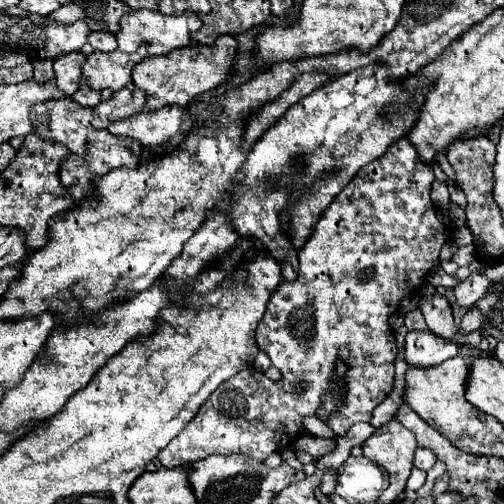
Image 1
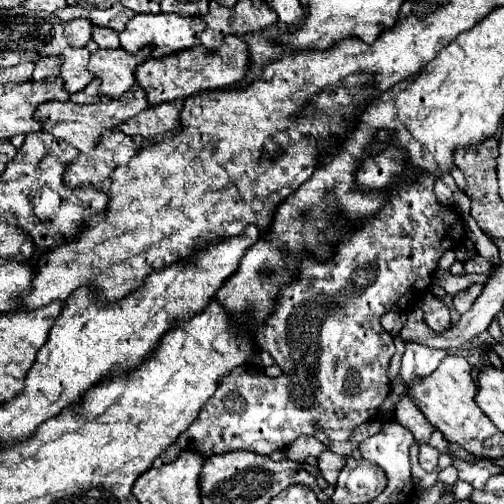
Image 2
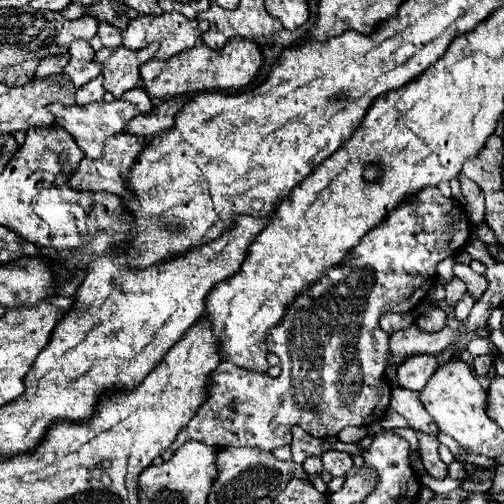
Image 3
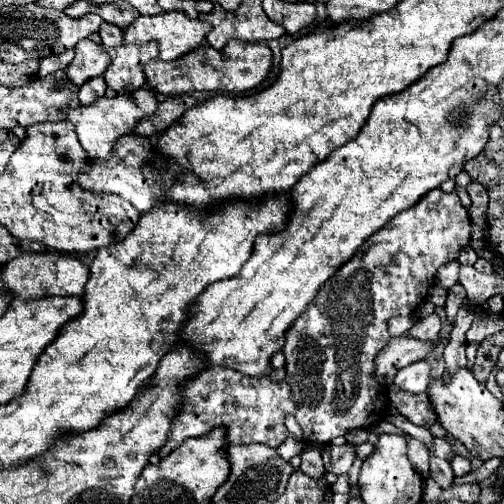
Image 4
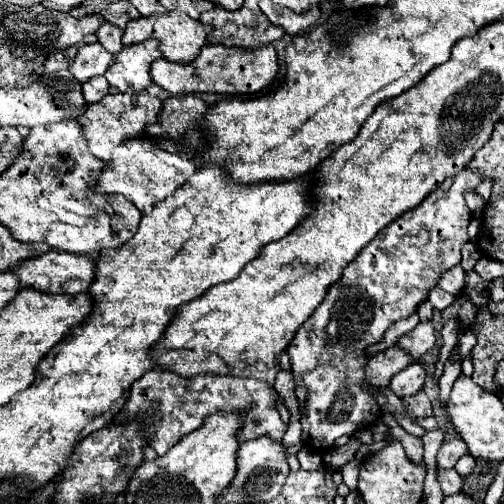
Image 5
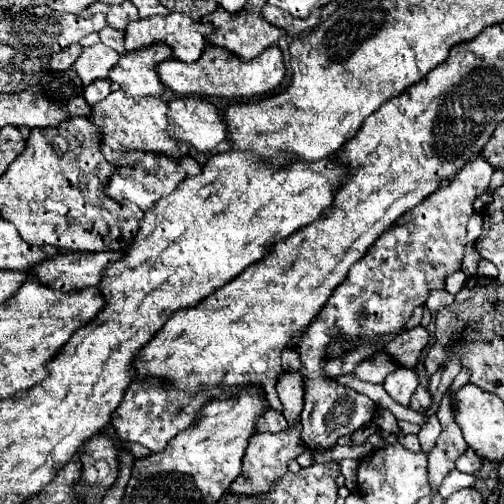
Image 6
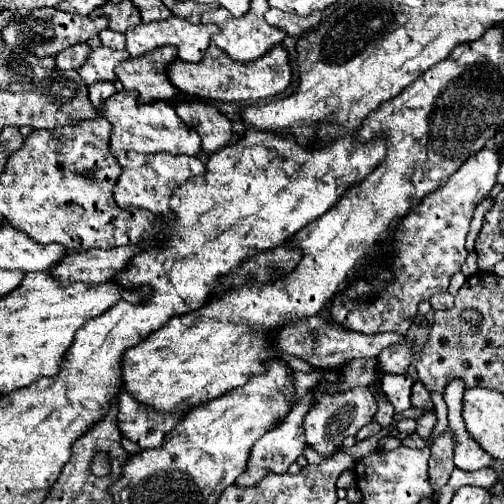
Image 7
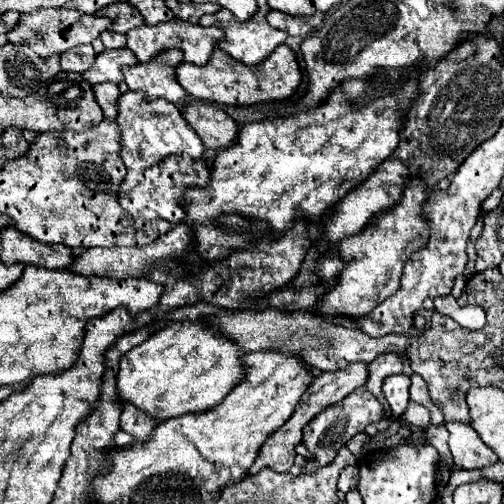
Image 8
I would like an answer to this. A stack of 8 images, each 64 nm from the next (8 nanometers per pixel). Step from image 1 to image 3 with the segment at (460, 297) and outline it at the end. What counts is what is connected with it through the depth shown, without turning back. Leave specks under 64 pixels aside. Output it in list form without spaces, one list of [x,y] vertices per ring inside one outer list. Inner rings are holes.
[[[464,294],[462,300],[460,300],[460,302],[456,304],[456,308],[454,308],[454,316],[456,316],[456,320],[458,320],[458,322],[466,322],[466,318],[468,318],[472,306],[474,306],[474,298],[472,298],[470,294]]]

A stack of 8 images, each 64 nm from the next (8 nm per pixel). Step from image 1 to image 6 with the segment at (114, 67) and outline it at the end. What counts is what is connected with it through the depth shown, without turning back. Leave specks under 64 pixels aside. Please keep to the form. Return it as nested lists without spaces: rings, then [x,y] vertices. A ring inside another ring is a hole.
[[[154,44],[152,48],[124,54],[116,68],[112,68],[110,80],[120,84],[120,88],[136,100],[162,96],[168,88],[162,84],[156,68],[168,58],[172,58],[172,48],[168,48],[168,44]]]

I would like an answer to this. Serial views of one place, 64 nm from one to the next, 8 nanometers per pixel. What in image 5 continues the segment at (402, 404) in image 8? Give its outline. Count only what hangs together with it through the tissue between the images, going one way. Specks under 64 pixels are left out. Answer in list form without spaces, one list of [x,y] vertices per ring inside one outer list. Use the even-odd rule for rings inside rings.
[[[412,362],[408,364],[402,372],[394,374],[388,388],[398,396],[398,398],[406,398],[406,396],[412,396],[416,394],[422,384],[424,384],[424,378],[426,378],[426,372],[422,368],[420,362]]]

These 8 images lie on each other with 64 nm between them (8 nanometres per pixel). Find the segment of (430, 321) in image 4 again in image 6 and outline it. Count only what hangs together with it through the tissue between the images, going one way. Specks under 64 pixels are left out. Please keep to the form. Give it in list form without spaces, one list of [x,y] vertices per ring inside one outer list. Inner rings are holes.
[[[416,326],[412,330],[400,332],[396,340],[384,346],[384,352],[394,360],[398,368],[414,368],[422,358],[422,350],[426,342],[428,342],[426,328]]]

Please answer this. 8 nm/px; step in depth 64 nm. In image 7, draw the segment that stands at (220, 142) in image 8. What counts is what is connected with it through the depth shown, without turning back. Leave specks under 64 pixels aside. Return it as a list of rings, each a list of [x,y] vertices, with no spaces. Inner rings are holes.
[[[178,100],[176,114],[200,134],[202,150],[212,154],[232,140],[232,122],[210,100]]]

